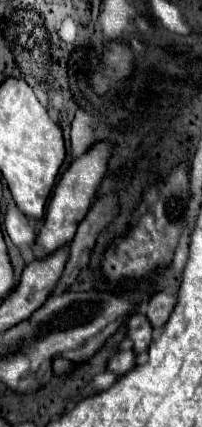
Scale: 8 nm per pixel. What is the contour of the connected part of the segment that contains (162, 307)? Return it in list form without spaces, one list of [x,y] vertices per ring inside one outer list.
[[[154,293],[150,297],[150,303],[146,305],[146,317],[148,317],[152,329],[156,331],[156,335],[162,331],[162,325],[166,323],[172,307],[174,307],[174,295]]]

